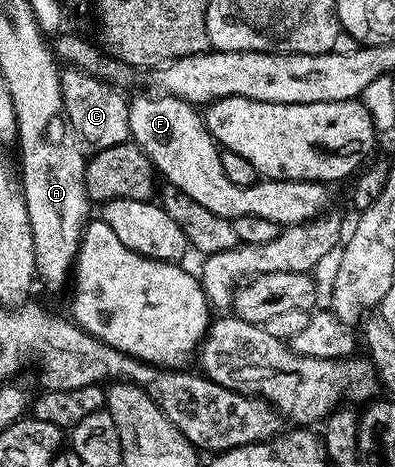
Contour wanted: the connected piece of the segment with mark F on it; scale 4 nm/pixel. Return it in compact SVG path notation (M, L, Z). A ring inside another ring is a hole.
M160 93L159 98L139 94L128 101L130 141L149 156L158 177L168 186L181 188L185 196L197 200L201 208L209 208L213 216L262 216L273 220L280 228L295 226L318 218L328 209L331 194L322 182L277 182L260 180L251 186L233 184L221 168L221 150L215 137L207 130L204 115L192 103Z

